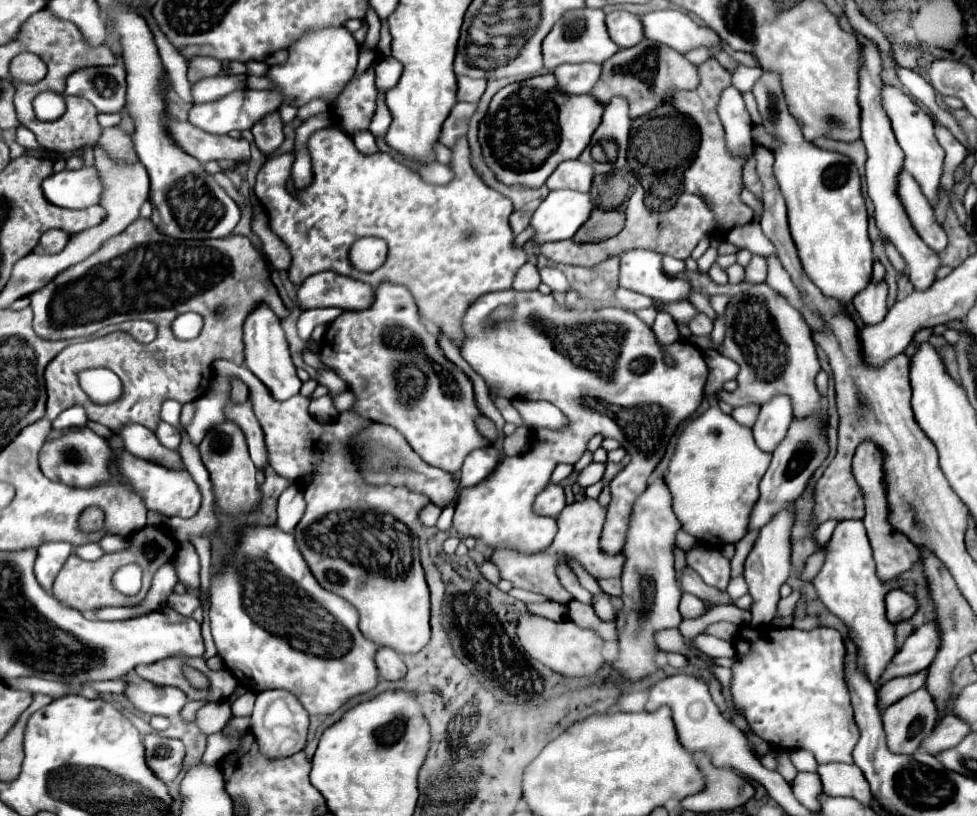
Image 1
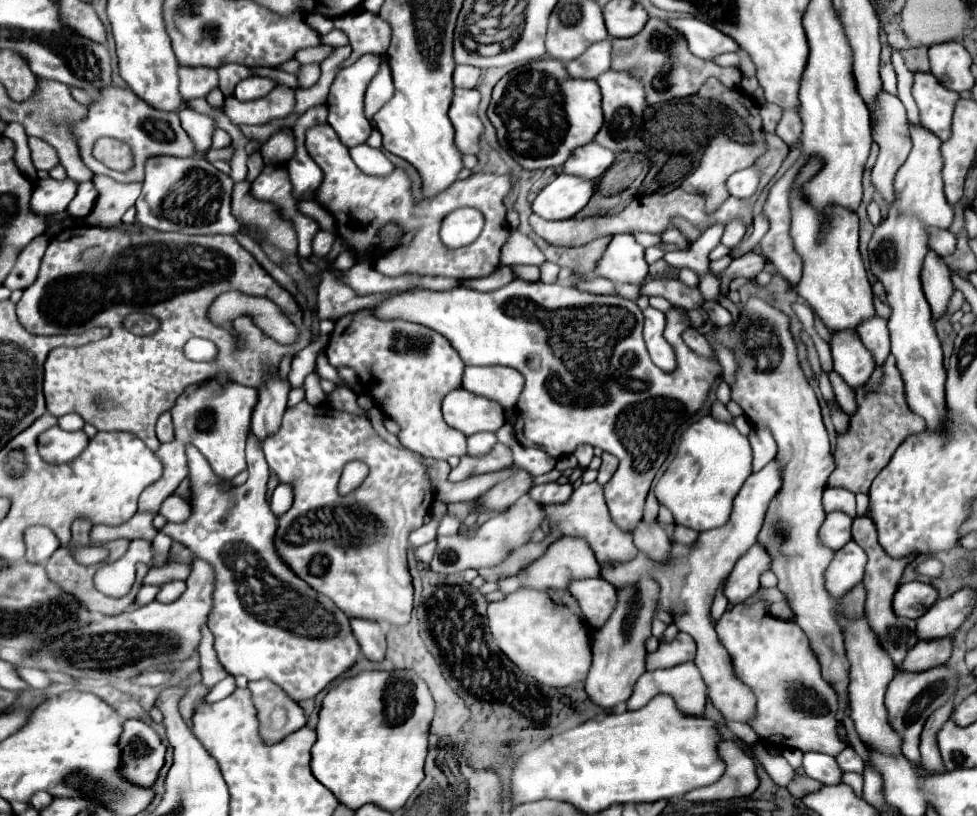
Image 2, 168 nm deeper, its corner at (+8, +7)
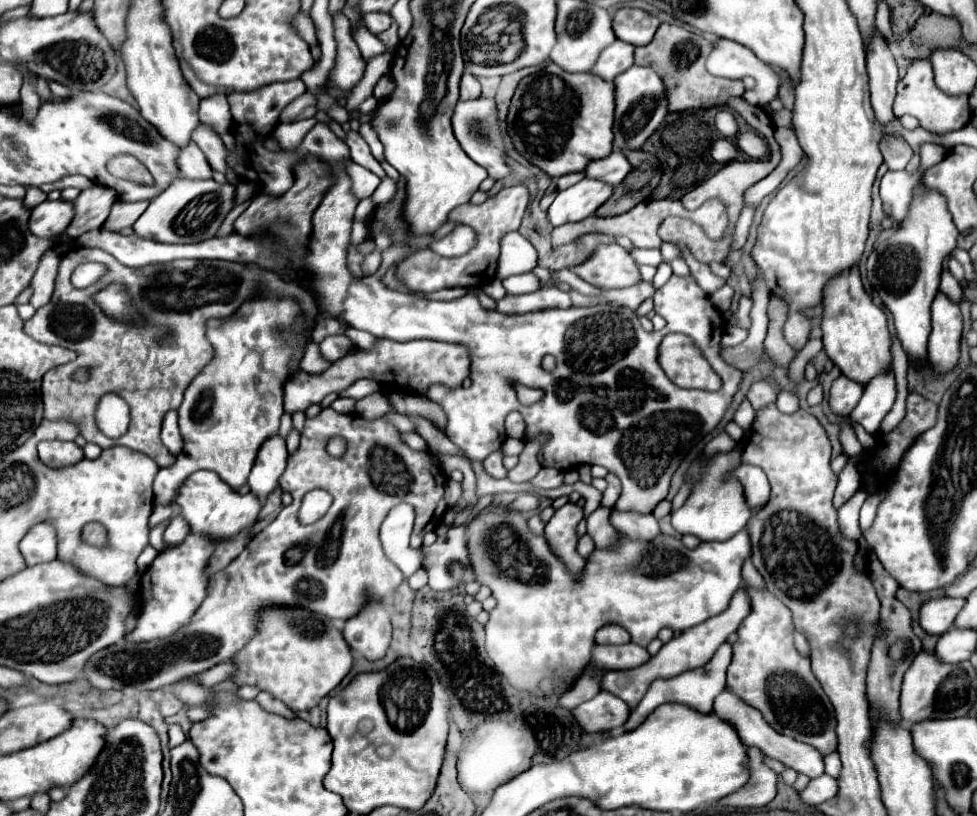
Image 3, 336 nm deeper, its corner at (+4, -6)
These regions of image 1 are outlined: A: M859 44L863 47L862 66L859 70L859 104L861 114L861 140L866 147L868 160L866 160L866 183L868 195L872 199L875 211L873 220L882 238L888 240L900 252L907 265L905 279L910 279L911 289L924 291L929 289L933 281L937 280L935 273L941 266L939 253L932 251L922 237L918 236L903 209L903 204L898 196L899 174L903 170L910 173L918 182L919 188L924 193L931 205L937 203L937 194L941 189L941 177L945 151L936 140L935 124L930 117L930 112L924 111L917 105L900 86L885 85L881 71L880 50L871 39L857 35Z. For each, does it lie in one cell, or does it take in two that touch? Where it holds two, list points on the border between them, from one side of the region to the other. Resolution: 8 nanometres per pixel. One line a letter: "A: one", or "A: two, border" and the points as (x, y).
A: two, border (883, 84), (880, 89), (880, 104), (903, 152), (904, 169)

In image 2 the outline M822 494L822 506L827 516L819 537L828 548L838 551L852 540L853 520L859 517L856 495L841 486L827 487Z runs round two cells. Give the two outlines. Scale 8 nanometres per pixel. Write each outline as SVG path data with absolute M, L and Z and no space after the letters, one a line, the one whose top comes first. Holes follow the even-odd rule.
M841 486L827 487L822 493L824 511L828 514L834 510L840 510L849 515L853 520L859 517L857 512L857 500L854 492L841 488Z
M840 510L827 514L825 522L820 527L819 537L824 545L838 551L852 540L851 527L853 519Z

